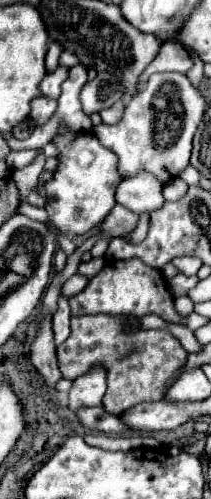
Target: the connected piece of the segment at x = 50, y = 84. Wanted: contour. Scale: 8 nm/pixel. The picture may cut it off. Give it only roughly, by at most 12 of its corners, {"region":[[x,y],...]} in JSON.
{"region":[[57,67],[39,83],[47,99],[59,99],[67,67]]}

